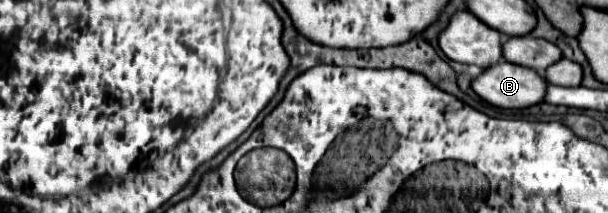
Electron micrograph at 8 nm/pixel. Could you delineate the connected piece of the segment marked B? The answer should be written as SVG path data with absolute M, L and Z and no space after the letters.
M501 61L489 69L485 69L475 81L473 81L473 89L479 97L483 97L487 103L501 107L501 109L525 109L537 103L545 101L547 95L547 79L533 71L533 69L525 69L521 65L513 65L507 61Z

